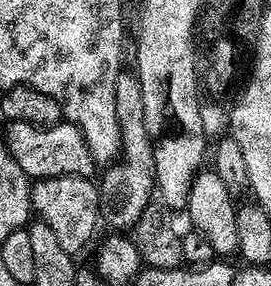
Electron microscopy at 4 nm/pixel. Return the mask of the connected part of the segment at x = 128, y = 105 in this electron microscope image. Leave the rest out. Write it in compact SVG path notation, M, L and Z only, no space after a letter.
M123 71L116 79L116 123L120 123L122 128L122 162L113 170L115 173L110 186L104 189L104 217L110 220L114 228L111 230L129 231L133 229L136 219L140 219L140 211L152 204L156 193L154 138L148 135L144 123L144 91L140 91L137 72Z

